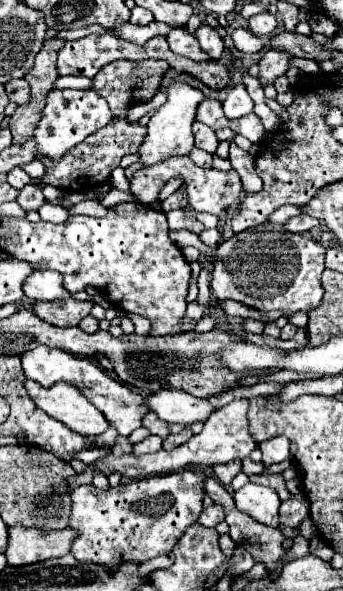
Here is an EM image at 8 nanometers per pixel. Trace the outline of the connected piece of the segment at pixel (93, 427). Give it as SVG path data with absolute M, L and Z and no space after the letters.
M27 380L29 398L51 418L63 422L73 432L85 436L99 436L109 428L107 418L97 410L89 400L77 390L77 386L69 386L69 382L57 382L57 386L41 388L37 382Z

